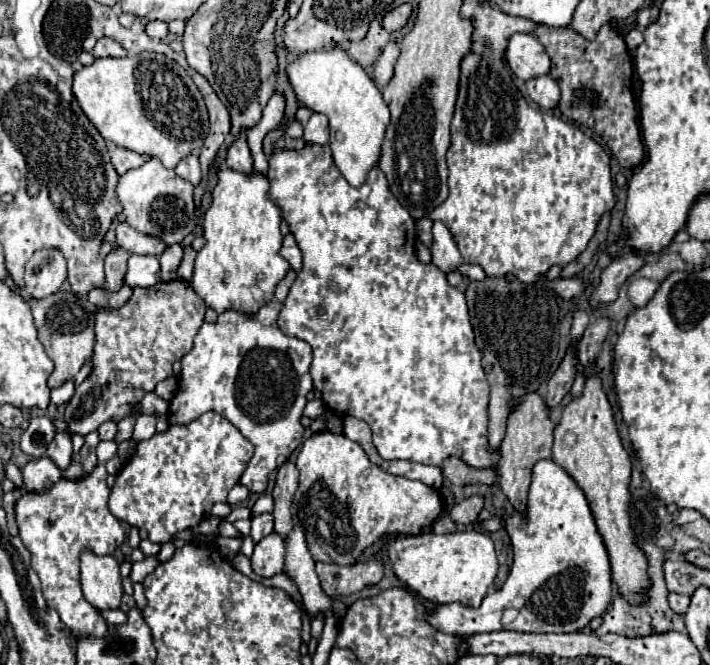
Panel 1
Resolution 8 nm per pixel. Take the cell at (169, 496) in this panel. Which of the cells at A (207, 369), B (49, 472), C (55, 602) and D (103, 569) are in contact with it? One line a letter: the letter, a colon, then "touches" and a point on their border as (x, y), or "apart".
A: touches (233, 426)
B: apart
C: touches (111, 511)
D: apart

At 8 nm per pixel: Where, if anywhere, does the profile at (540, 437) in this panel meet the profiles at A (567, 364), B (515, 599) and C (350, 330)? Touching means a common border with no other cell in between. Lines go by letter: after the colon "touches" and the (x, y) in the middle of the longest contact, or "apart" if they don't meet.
A: touches (546, 403)
B: touches (530, 484)
C: touches (499, 458)

